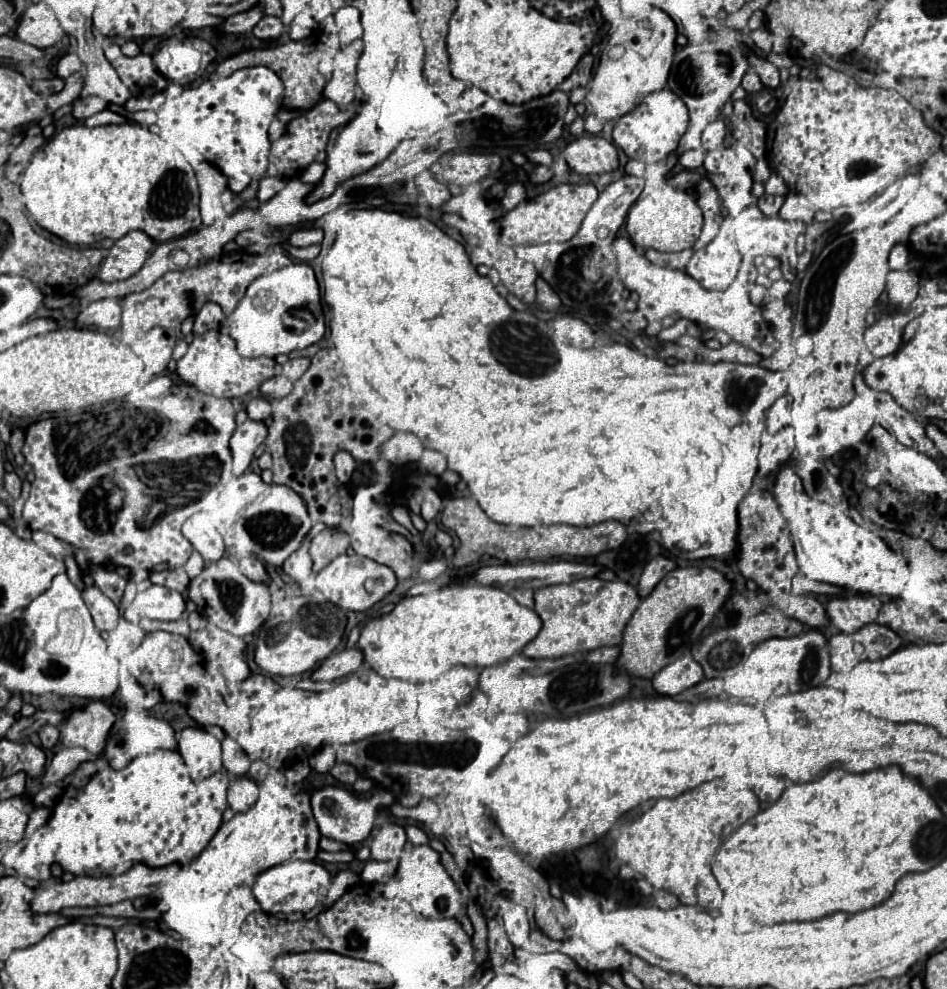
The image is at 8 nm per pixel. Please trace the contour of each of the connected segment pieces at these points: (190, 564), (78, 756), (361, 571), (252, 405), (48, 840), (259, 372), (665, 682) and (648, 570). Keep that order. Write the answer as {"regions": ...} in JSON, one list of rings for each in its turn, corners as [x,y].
{"regions":[[[[193,548],[193,553],[191,553],[191,557],[183,563],[183,565],[179,565],[179,567],[176,567],[175,569],[185,569],[185,573],[187,573],[188,569],[197,569],[197,571],[203,570],[205,565],[204,559],[201,557],[201,555],[195,551]]],[[[73,747],[73,749],[61,749],[55,753],[53,761],[49,763],[49,767],[45,769],[45,775],[41,777],[41,783],[47,787],[47,785],[53,785],[57,781],[61,781],[63,777],[67,777],[69,773],[73,773],[79,763],[83,761],[89,761],[89,759],[95,759],[95,755],[89,755],[85,749],[81,747]]],[[[339,555],[315,577],[315,587],[335,605],[349,611],[367,611],[381,599],[385,599],[397,585],[393,569],[361,555]]],[[[255,397],[247,405],[247,415],[253,421],[267,421],[271,415],[271,405],[265,397]]],[[[157,749],[151,755],[135,757],[125,769],[119,771],[115,771],[107,761],[97,761],[97,765],[97,773],[81,793],[70,785],[60,783],[63,792],[49,821],[27,839],[15,865],[15,871],[21,877],[47,881],[53,863],[59,863],[65,871],[73,875],[121,875],[129,871],[135,863],[145,863],[149,867],[165,867],[171,863],[185,865],[193,857],[197,857],[217,833],[223,811],[227,809],[227,773],[219,771],[195,783],[189,779],[181,755],[169,749]]],[[[211,329],[203,335],[193,337],[189,351],[181,361],[177,361],[177,375],[185,383],[197,387],[203,393],[209,393],[213,397],[233,399],[257,393],[257,387],[263,381],[281,375],[281,365],[269,357],[259,357],[259,359],[241,357],[235,349],[235,341],[227,333],[223,333],[221,329]]],[[[685,655],[685,657],[675,659],[667,667],[663,667],[653,677],[653,687],[657,693],[673,697],[673,695],[697,685],[703,679],[705,679],[705,675],[703,675],[701,665],[697,665],[697,661],[693,661],[691,655]]],[[[657,555],[657,557],[653,557],[647,565],[645,565],[645,569],[643,569],[643,575],[641,575],[641,579],[639,579],[639,595],[641,597],[647,597],[651,591],[653,591],[653,587],[669,573],[669,571],[673,571],[677,567],[677,563],[673,561],[673,559],[669,559],[669,557],[665,557],[665,555]]]]}

